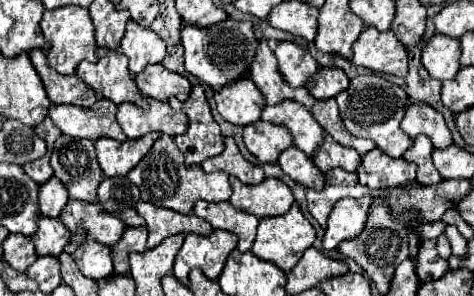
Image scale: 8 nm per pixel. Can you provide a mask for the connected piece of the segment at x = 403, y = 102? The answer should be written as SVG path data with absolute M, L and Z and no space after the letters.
M358 75L350 79L346 91L336 95L336 101L340 107L340 117L352 135L372 139L376 147L390 157L402 157L402 153L412 147L412 139L400 129L404 109L408 107L408 95L396 83L380 75Z

